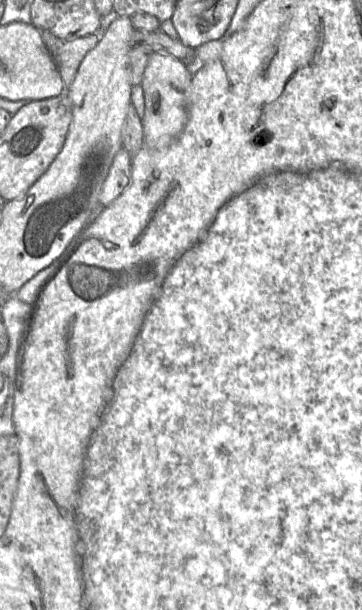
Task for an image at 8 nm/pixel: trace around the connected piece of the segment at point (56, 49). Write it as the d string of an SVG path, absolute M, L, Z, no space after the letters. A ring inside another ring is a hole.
M47 30L41 31L42 39L54 58L65 87L71 85L77 70L86 56L100 40L100 33L71 40L56 37Z

